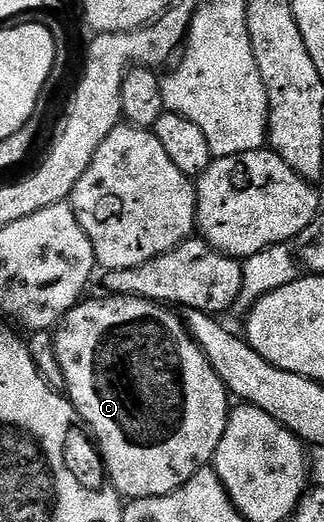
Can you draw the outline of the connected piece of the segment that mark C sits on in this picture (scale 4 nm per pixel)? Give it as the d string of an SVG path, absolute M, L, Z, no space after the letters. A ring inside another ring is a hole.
M109 294L104 298L106 300L82 299L61 319L61 323L56 325L53 349L57 355L59 376L60 379L65 379L64 391L69 401L75 406L82 425L91 433L91 439L101 454L101 460L105 464L105 475L112 491L118 492L122 498L129 500L166 496L176 488L182 488L197 473L198 468L212 461L215 450L219 446L219 438L223 438L223 430L227 430L231 394L226 390L225 383L221 381L219 374L215 374L211 362L207 362L203 350L193 341L193 335L185 329L182 317L172 307L157 304L154 300L144 300L138 296Z

